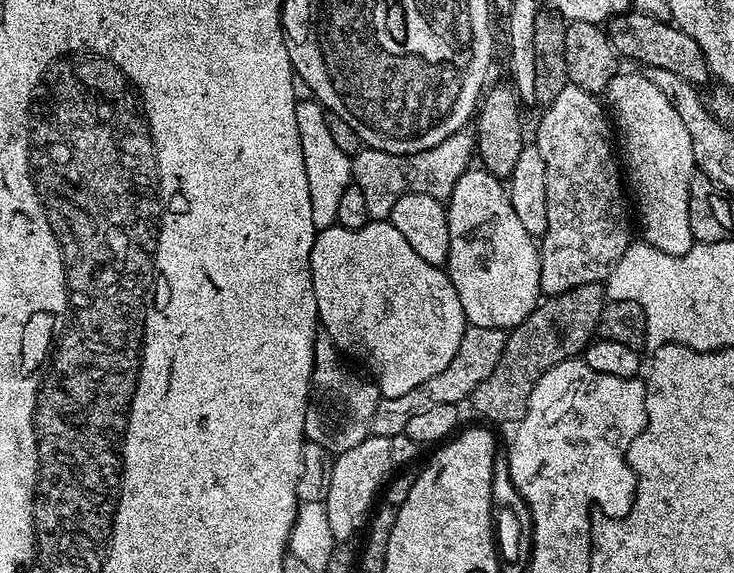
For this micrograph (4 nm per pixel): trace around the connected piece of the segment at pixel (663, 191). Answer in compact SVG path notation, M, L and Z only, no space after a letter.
M618 71L608 84L607 96L606 104L610 109L611 119L619 135L620 132L624 135L622 160L626 165L626 180L630 185L631 195L632 192L636 195L636 208L640 211L640 228L644 231L643 243L662 250L662 254L686 254L694 243L690 234L690 178L692 173L697 171L694 146L690 146L690 134L682 118L678 118L678 110L670 106L666 94L662 94L662 90L658 90L658 86L654 86L654 82L650 82L647 75L640 73L639 76L636 72Z

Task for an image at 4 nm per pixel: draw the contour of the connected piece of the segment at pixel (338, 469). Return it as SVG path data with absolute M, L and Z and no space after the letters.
M369 434L359 440L354 447L339 453L333 459L330 494L326 494L323 503L327 521L330 522L331 533L336 542L355 540L361 535L362 529L369 523L370 513L373 511L382 489L389 483L390 477L393 475L392 471L394 472L394 465L390 458L390 442L387 436Z

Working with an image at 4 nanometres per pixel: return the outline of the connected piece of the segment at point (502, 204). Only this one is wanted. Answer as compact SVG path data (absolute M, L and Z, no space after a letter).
M473 166L454 182L446 207L450 226L446 271L458 290L465 321L471 326L517 328L542 299L540 249L514 214L507 187L501 177Z

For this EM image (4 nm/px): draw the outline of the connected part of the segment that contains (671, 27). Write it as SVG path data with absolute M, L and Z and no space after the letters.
M629 10L607 21L606 33L616 55L624 60L637 60L648 68L670 70L670 74L678 74L678 78L697 86L703 86L710 80L702 46L698 46L698 42L694 42L690 34L686 34L669 21L650 18L650 14L645 12Z

